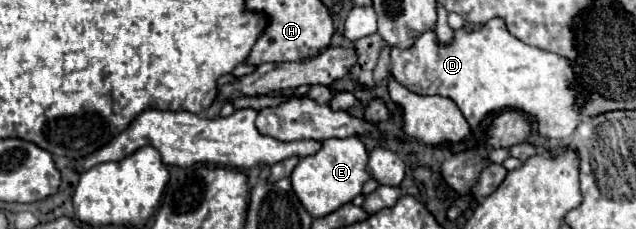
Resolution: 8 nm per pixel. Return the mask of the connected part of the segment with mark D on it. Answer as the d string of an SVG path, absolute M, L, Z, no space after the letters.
M499 18L489 20L479 30L465 30L465 28L455 30L453 40L449 44L439 42L435 32L427 30L421 36L417 36L417 40L409 48L393 46L391 64L393 64L393 80L397 80L407 90L415 94L439 94L455 100L455 104L459 106L471 128L477 128L485 116L501 112L505 108L533 114L539 122L539 134L551 140L565 140L579 124L581 100L577 100L575 96L577 90L571 88L575 84L575 74L571 70L571 64L553 52L545 52L535 46L523 44L521 40L517 40L507 32L505 22Z

